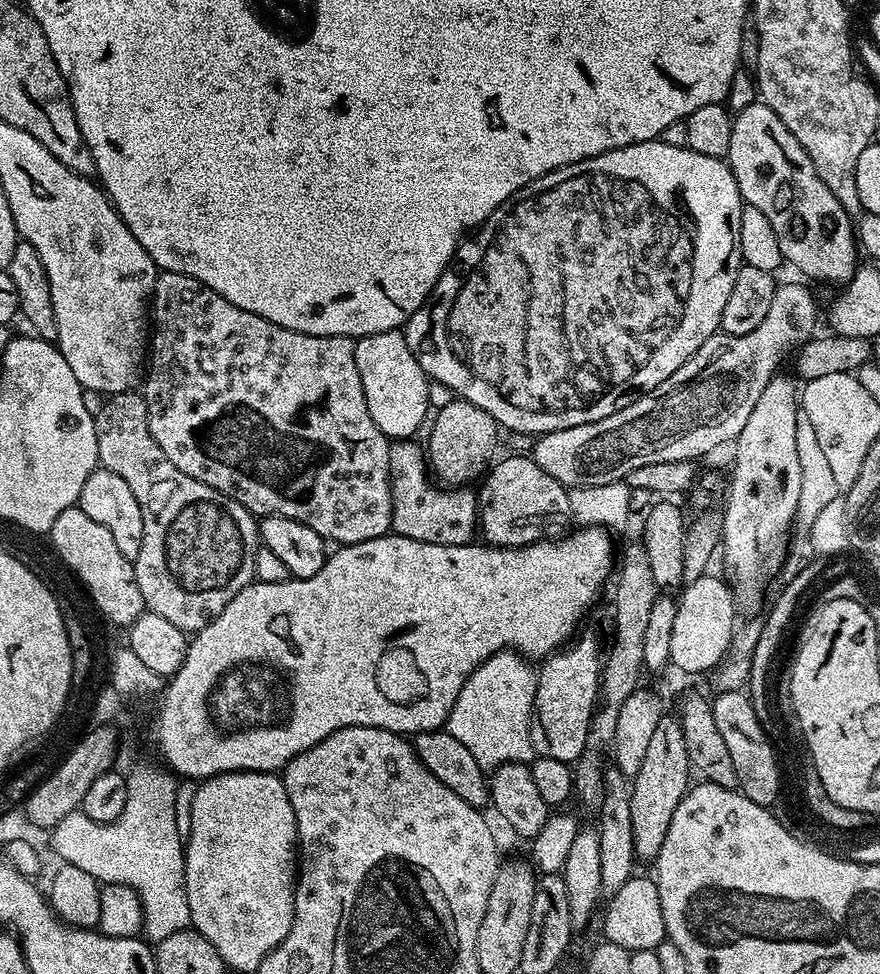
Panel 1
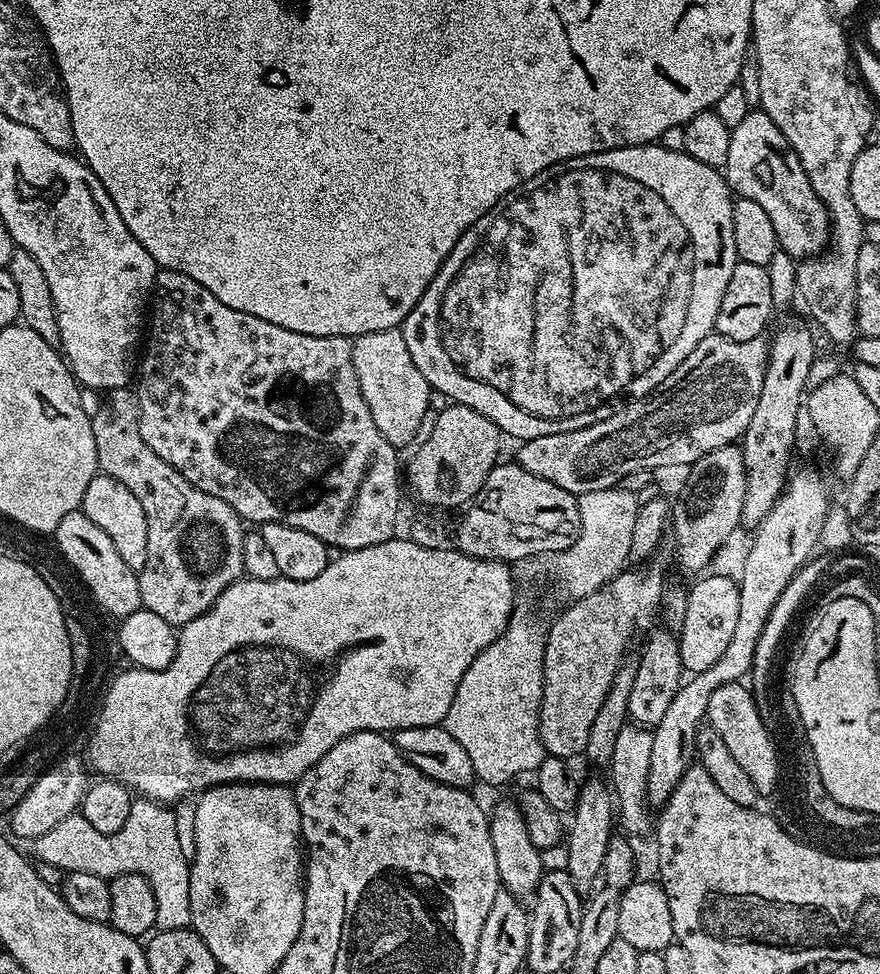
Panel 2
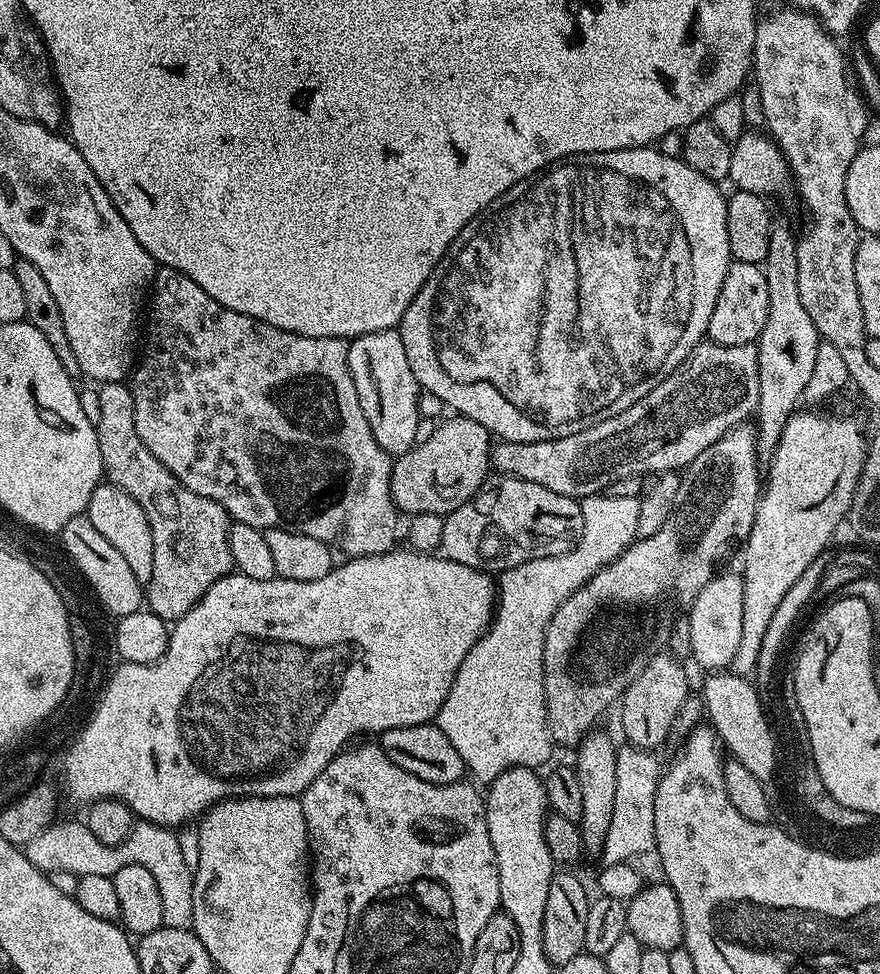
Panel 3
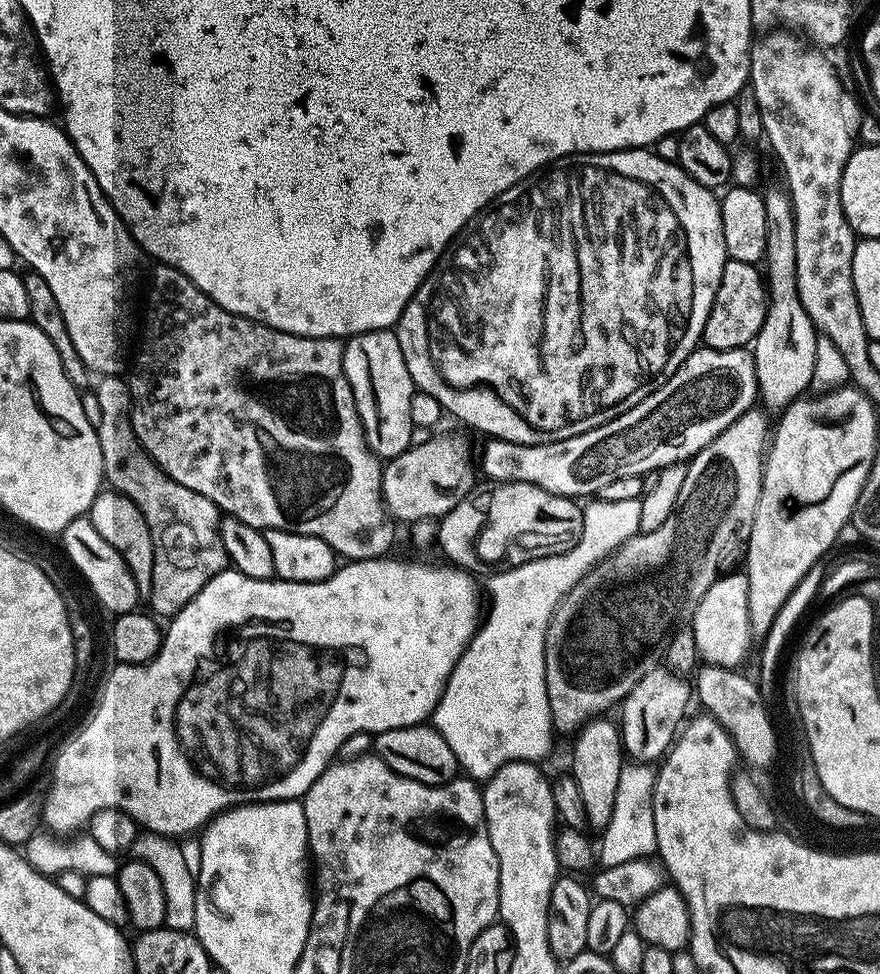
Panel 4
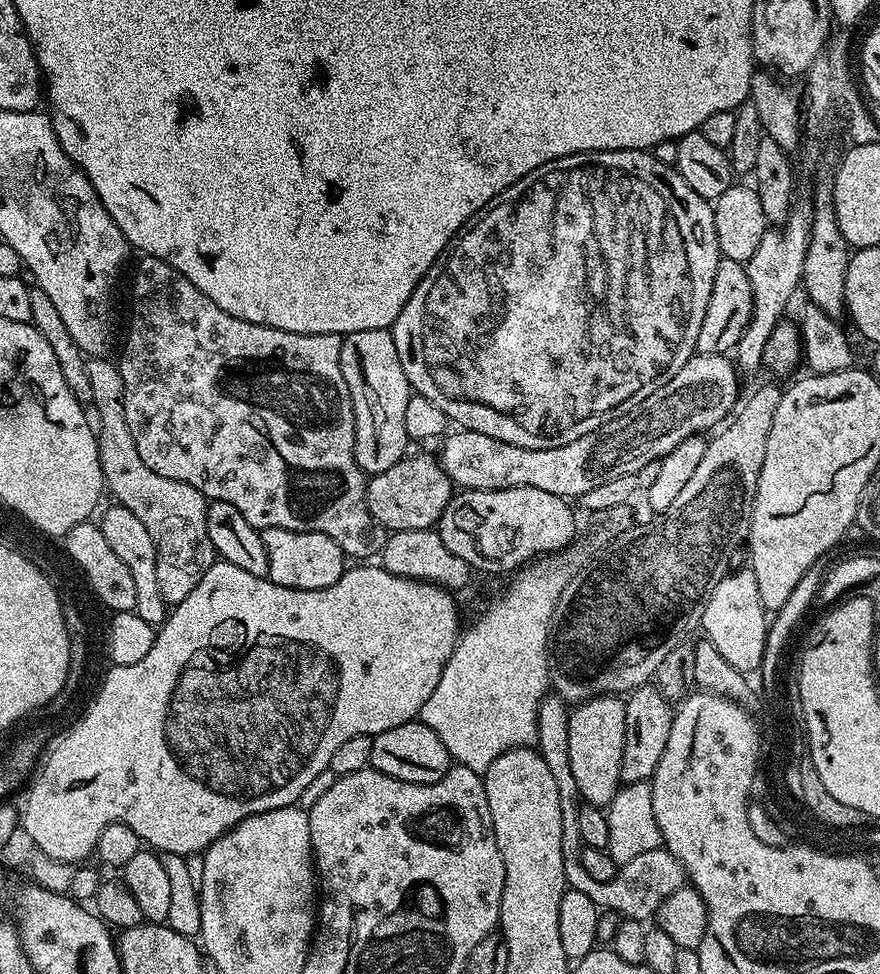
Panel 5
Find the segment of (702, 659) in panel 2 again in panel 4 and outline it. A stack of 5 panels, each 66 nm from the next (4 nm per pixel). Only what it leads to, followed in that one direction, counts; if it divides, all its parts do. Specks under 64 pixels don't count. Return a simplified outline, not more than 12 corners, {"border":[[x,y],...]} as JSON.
{"border":[[721,574],[690,627],[707,663],[739,669],[754,643],[747,575]]}

